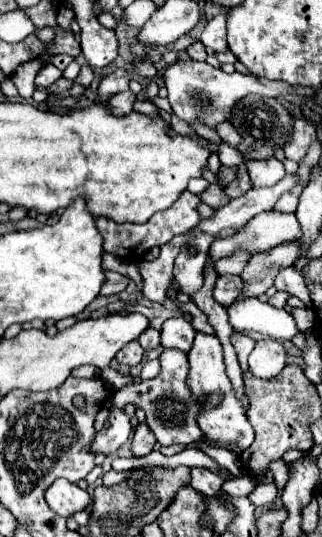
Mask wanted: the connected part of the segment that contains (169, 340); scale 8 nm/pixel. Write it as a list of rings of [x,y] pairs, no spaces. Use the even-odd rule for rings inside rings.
[[[170,317],[162,323],[162,347],[174,347],[184,353],[190,351],[196,331],[182,317]]]

